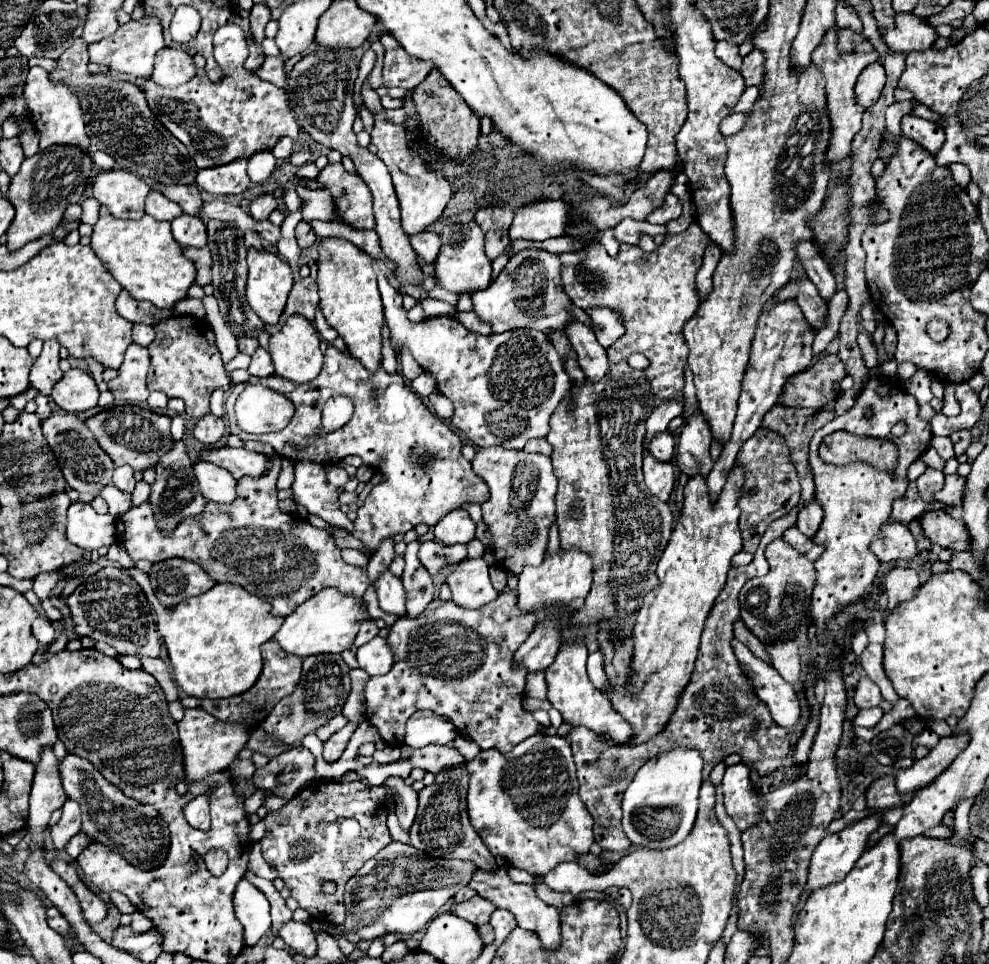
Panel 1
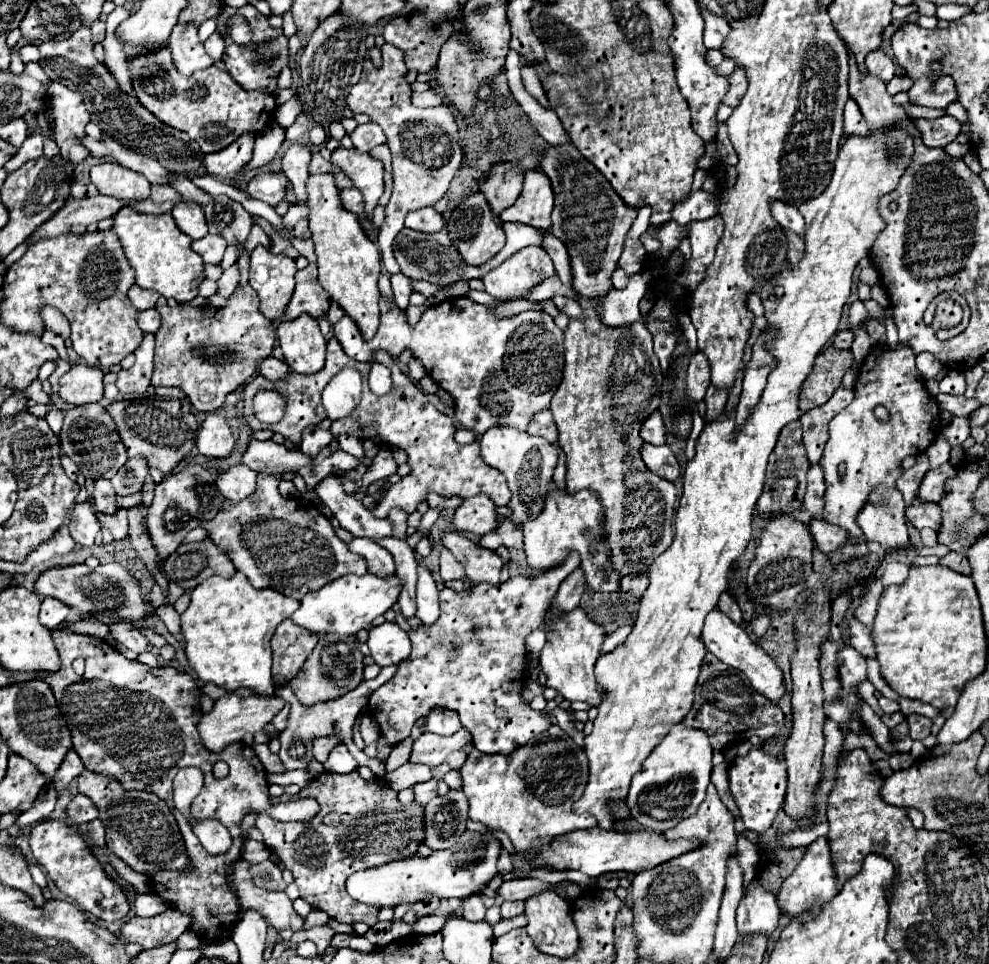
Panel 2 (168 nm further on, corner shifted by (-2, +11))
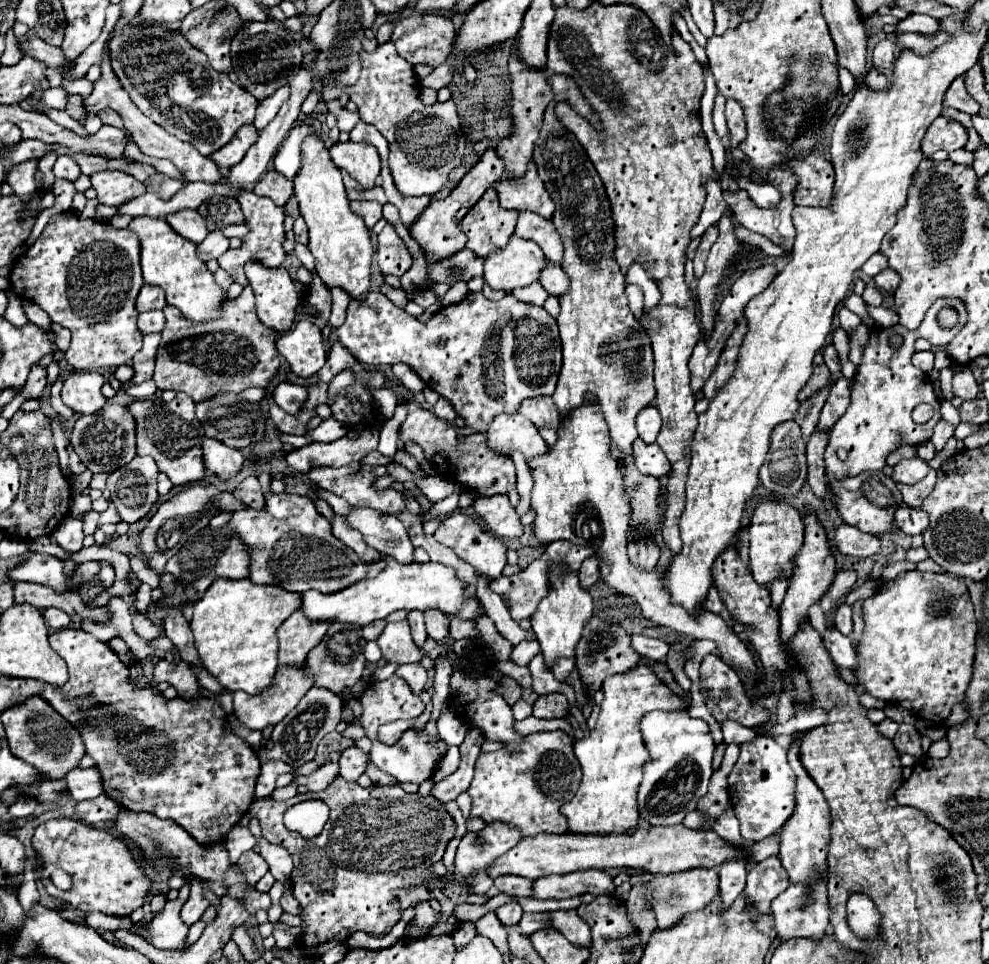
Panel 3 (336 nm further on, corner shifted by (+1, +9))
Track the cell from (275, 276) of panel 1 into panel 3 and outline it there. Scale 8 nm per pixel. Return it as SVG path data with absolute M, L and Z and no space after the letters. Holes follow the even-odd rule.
M258 261L246 263L244 271L256 295L258 319L274 331L288 331L294 325L300 303L288 271L284 267L268 269L258 265Z

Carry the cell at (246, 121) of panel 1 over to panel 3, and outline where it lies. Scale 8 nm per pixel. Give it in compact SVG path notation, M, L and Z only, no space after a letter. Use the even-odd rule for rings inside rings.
M146 23L126 27L122 35L110 37L108 51L114 73L122 87L126 87L132 103L174 137L192 143L202 155L218 151L242 125L254 121L258 101L232 83L228 75L214 71L206 55L182 39L178 27Z

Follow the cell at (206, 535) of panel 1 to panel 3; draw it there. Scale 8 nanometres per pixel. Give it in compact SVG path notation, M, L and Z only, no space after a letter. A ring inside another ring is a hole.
M262 473L258 481L264 489L266 507L260 511L236 511L228 523L250 549L250 579L254 583L280 585L294 593L306 593L310 589L334 593L350 587L350 583L376 577L386 567L386 561L364 565L352 549L332 535L328 519L316 511L308 497L288 493L274 495L270 491L272 477L268 473Z

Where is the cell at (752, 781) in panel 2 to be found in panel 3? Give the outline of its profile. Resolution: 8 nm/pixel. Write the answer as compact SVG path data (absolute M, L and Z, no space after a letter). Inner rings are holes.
M758 735L756 739L742 743L740 757L728 775L728 791L734 813L740 821L740 835L746 841L756 843L780 831L782 823L794 813L794 787L796 775L788 765L784 747L768 735Z

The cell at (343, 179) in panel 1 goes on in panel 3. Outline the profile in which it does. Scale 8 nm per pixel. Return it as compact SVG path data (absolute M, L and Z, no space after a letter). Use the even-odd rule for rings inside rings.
M338 141L330 149L330 157L336 163L336 167L346 169L350 177L354 177L364 189L374 187L374 181L380 175L380 157L374 145Z

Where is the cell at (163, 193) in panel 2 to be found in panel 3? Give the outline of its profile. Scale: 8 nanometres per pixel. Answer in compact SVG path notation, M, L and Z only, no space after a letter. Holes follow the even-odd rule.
M156 173L154 177L152 177L152 181L148 183L148 191L152 191L152 193L156 193L160 199L172 199L172 195L176 193L176 191L180 191L184 187L184 181L180 181L180 179L172 179L172 177L166 177L166 175L162 175L162 173Z

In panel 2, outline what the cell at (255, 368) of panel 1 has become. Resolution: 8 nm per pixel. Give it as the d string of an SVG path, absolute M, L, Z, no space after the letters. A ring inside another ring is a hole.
M265 357L259 363L259 373L265 375L267 379L271 379L271 381L279 381L281 377L285 377L289 373L289 367L283 361L275 359L275 357Z

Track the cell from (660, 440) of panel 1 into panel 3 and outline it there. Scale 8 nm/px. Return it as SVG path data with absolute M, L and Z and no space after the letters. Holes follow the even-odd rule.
M648 405L646 409L642 409L636 417L636 427L638 427L642 441L654 443L660 433L660 427L662 427L662 417L660 417L658 409L654 405Z

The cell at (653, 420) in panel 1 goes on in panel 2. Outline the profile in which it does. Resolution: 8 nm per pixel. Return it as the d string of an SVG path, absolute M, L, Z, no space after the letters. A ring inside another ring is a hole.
M695 353L689 361L687 369L687 383L685 383L685 395L693 401L701 401L705 397L705 391L709 387L709 363L703 353Z

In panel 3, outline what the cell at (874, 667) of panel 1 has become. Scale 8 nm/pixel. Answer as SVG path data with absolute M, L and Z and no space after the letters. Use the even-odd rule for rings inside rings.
M840 603L836 607L836 613L834 613L834 625L838 631L842 631L844 635L850 635L852 633L852 609L848 603Z

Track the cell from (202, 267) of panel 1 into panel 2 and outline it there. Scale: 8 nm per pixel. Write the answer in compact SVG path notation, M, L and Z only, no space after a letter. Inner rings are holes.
M207 235L203 239L197 239L193 241L193 251L197 251L205 263L211 263L211 265L219 265L221 259L223 259L223 253L225 253L225 239L221 235Z

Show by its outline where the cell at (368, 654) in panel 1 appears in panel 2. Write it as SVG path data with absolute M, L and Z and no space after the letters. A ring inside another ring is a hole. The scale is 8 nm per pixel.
M385 621L383 625L369 629L367 645L369 645L373 661L379 667L397 665L411 653L411 641L407 633L393 621L391 623Z

